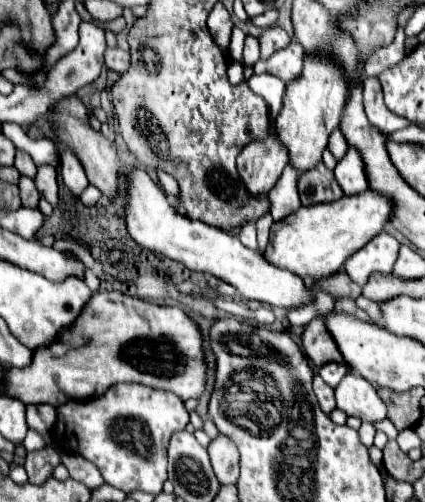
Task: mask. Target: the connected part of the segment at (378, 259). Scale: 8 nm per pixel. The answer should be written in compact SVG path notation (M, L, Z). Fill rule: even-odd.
M382 232L356 254L352 254L352 258L344 264L344 270L356 284L362 286L372 272L392 272L392 266L398 256L398 246L400 244L396 238Z

